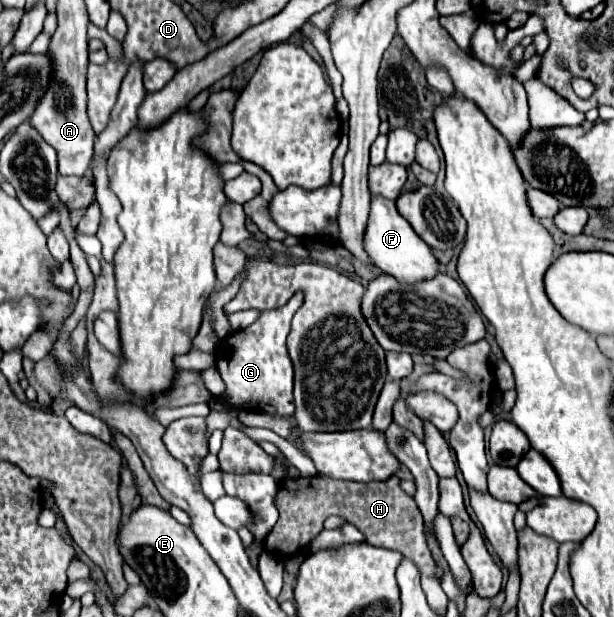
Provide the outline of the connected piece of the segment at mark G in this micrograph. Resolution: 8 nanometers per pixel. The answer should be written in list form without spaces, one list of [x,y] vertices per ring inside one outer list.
[[[296,292],[284,306],[274,310],[264,310],[260,318],[240,332],[228,334],[222,340],[218,350],[218,372],[226,384],[224,394],[220,396],[230,408],[236,410],[262,410],[272,416],[292,416],[294,398],[292,398],[292,362],[286,352],[286,336],[290,332],[290,320],[296,310],[302,306],[302,292]]]

